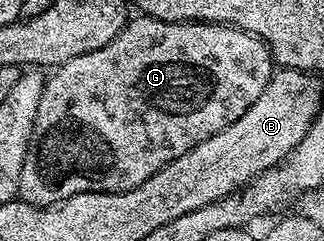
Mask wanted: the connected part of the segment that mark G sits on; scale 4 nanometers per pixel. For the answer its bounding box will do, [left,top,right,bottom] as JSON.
[17,17,275,206]

